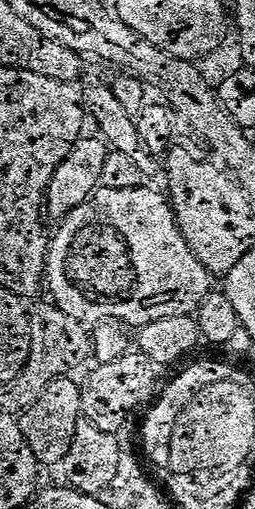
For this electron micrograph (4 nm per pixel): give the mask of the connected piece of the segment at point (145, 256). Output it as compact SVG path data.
M101 186L94 192L91 198L88 198L79 208L75 208L60 219L57 235L52 235L51 243L48 245L47 252L47 290L53 293L52 301L56 307L69 317L84 324L92 324L91 322L101 322L97 324L121 324L117 322L126 322L129 326L140 328L150 326L159 320L167 320L168 318L184 318L192 315L205 302L211 293L211 275L205 270L203 264L193 255L191 248L188 247L187 240L184 239L177 226L176 216L173 213L173 207L164 197L162 199L153 190L145 190L146 188L129 189L129 190L113 190L105 186Z

